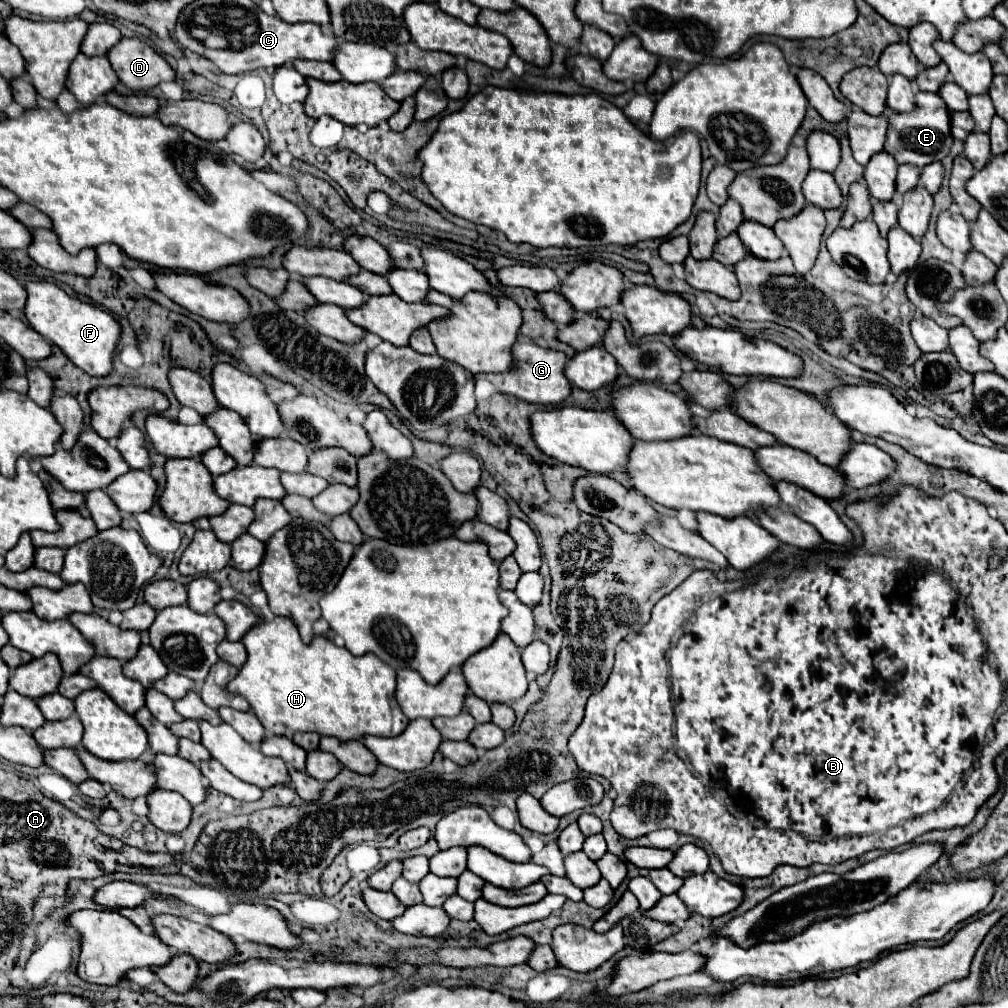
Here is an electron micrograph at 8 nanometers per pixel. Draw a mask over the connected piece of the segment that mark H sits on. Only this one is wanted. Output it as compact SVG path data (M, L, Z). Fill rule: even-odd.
M276 616L274 620L262 620L244 636L248 660L240 668L238 676L228 684L232 694L238 694L250 702L252 712L266 728L268 736L292 738L296 732L316 732L320 736L334 736L340 742L362 740L364 736L398 736L410 724L396 702L396 670L378 660L374 654L354 656L346 648L338 648L328 638L316 636L310 646L300 640L296 626L288 618Z

